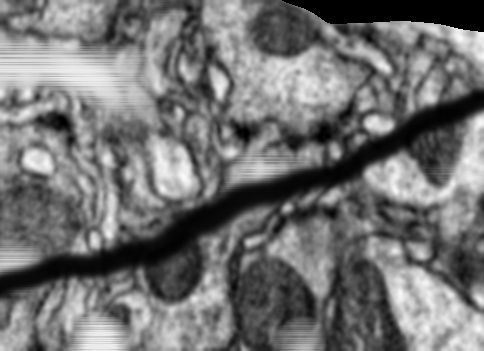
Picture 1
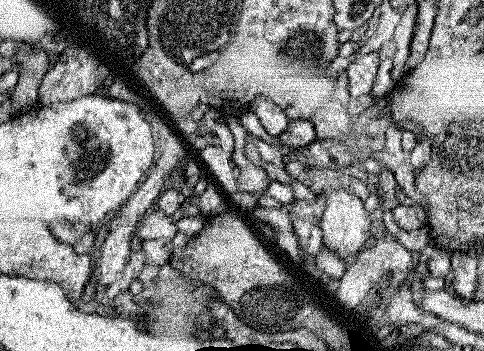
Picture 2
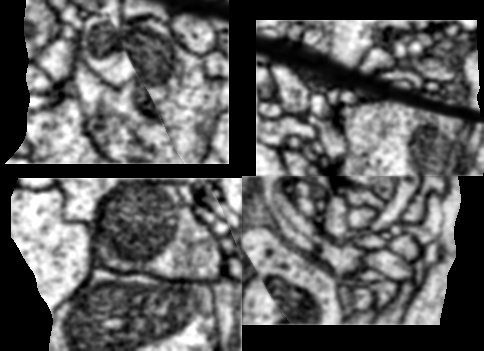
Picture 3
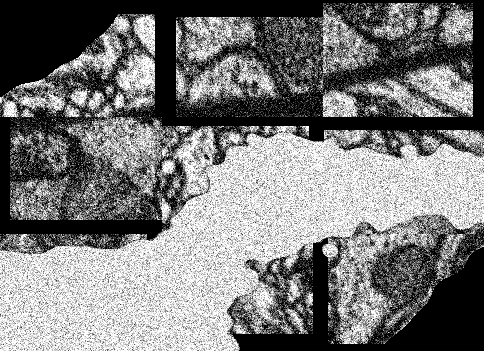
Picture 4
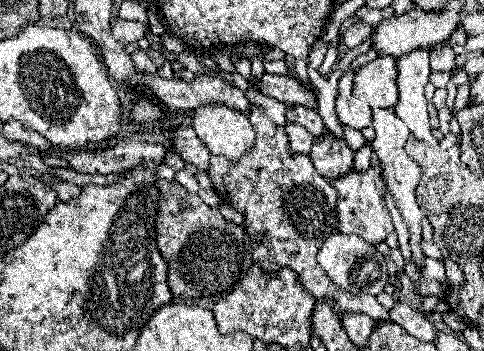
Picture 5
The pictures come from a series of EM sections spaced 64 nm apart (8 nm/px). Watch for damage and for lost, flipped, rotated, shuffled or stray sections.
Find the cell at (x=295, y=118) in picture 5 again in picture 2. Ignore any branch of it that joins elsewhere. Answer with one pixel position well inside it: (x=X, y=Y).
(x=299, y=133)

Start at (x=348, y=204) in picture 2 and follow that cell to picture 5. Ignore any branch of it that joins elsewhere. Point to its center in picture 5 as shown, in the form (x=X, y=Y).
(x=374, y=85)

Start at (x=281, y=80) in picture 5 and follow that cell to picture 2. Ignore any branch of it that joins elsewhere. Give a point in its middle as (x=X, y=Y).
(x=329, y=154)

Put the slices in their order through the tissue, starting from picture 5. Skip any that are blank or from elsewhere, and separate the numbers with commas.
5, 3, 1, 4, 2

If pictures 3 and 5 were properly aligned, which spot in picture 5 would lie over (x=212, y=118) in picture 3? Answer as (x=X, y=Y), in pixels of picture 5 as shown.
(x=248, y=146)

